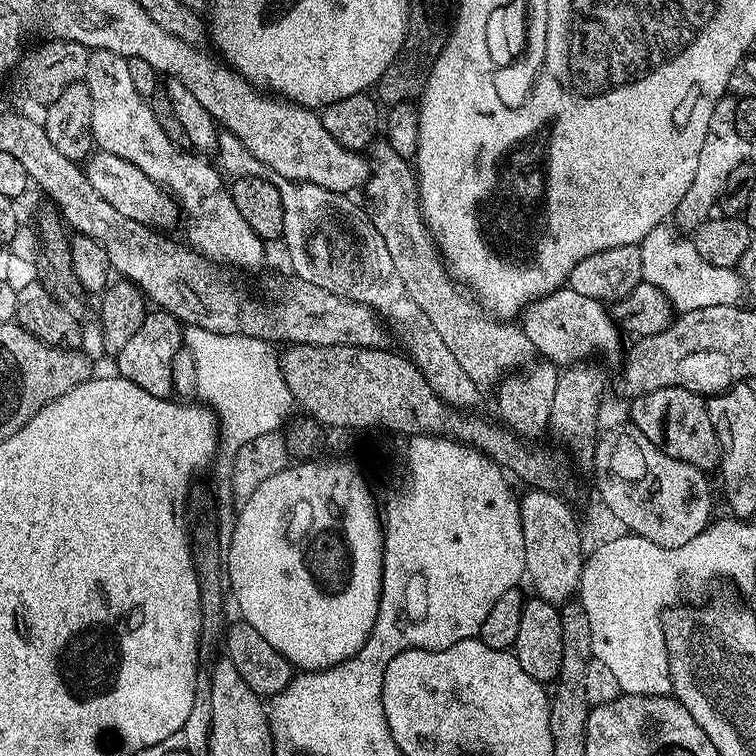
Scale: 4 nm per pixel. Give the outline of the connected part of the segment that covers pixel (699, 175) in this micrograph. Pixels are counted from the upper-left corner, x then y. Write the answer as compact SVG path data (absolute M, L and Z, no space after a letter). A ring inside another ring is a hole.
M725 94L714 106L714 114L710 114L710 126L706 126L706 138L702 138L702 151L698 153L698 167L694 169L694 182L690 182L690 190L682 194L682 202L678 202L674 213L684 228L695 230L713 215L714 209L720 203L722 186L726 186L726 178L734 171L734 166L745 163L748 154L748 141L738 134L734 126L734 106L737 97Z

